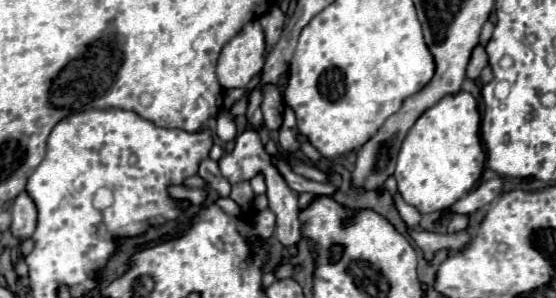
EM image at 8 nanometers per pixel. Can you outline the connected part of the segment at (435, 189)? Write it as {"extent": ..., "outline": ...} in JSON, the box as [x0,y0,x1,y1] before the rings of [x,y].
{"extent":[394,91,486,213],"outline":[[[466,91],[446,95],[428,109],[406,135],[394,171],[398,191],[404,201],[420,213],[448,209],[478,183],[486,161],[484,157],[480,141],[480,113],[474,97]]]}

